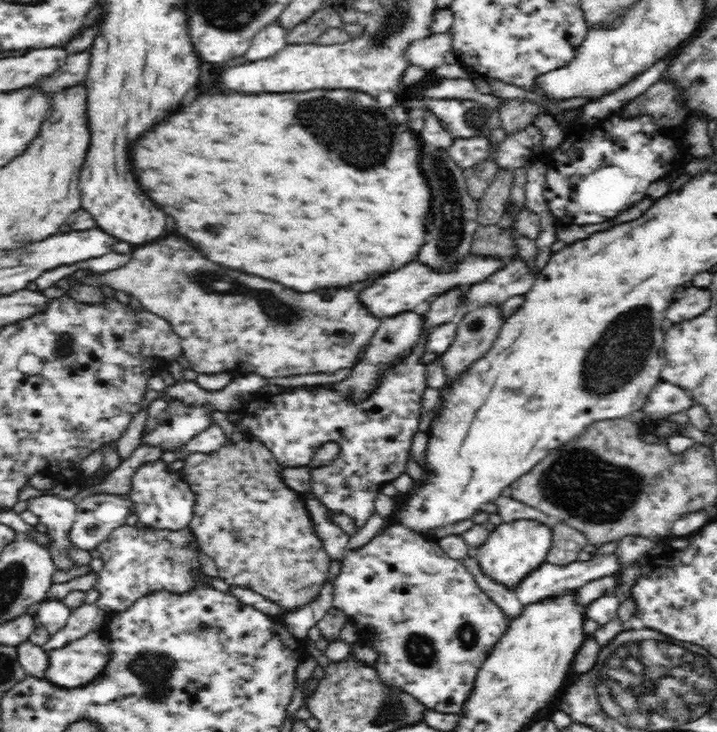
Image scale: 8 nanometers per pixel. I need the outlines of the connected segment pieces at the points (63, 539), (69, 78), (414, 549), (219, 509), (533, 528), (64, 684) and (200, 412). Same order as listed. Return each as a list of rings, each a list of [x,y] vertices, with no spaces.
[[[61,489],[48,491],[44,494],[38,494],[38,496],[30,496],[26,502],[26,509],[29,512],[34,513],[39,518],[39,522],[42,522],[48,527],[47,534],[51,538],[55,539],[54,548],[50,549],[52,555],[54,555],[54,561],[56,561],[56,568],[64,569],[74,566],[74,564],[69,564],[65,558],[63,558],[63,551],[66,550],[67,546],[72,546],[68,543],[67,532],[71,529],[72,523],[74,522],[75,516],[77,514],[77,504],[71,495],[64,492]]]
[[[86,48],[82,52],[78,51],[78,54],[74,54],[74,52],[70,54],[72,56],[67,55],[66,65],[61,70],[58,70],[58,73],[55,73],[53,78],[38,84],[38,87],[46,89],[46,91],[57,92],[62,88],[71,88],[82,84],[82,80],[88,74],[90,62],[92,62],[92,50]]]
[[[386,524],[375,534],[370,542],[366,542],[364,546],[356,548],[356,550],[347,550],[345,553],[344,570],[340,574],[340,578],[336,580],[336,594],[334,594],[334,607],[342,610],[352,622],[359,640],[364,642],[367,649],[376,652],[375,663],[372,665],[377,674],[379,684],[383,688],[393,690],[409,696],[411,700],[424,706],[426,709],[432,709],[436,712],[444,714],[457,714],[459,708],[466,700],[467,694],[471,691],[473,680],[476,678],[480,665],[488,658],[494,646],[498,644],[500,638],[508,628],[508,621],[504,619],[504,614],[499,606],[487,595],[482,587],[476,582],[474,573],[470,571],[470,567],[466,565],[466,561],[462,559],[452,558],[444,549],[441,548],[438,540],[428,538],[424,535],[411,532],[403,526],[396,524]]]
[[[246,433],[240,442],[228,441],[226,444],[219,446],[216,450],[210,451],[209,453],[190,454],[184,461],[185,466],[182,469],[183,479],[186,484],[193,487],[195,494],[197,494],[197,514],[194,515],[189,526],[196,533],[199,539],[199,546],[201,546],[204,554],[214,560],[224,582],[227,582],[231,586],[236,586],[236,588],[250,590],[250,592],[256,592],[256,594],[264,596],[268,602],[280,606],[285,613],[296,613],[303,608],[302,606],[312,604],[320,596],[322,587],[326,582],[330,562],[332,562],[332,555],[325,550],[325,544],[321,540],[321,536],[318,535],[316,527],[314,527],[314,519],[312,518],[309,506],[307,506],[307,496],[293,490],[285,482],[283,473],[286,466],[276,459],[270,447],[266,447],[264,441],[258,439],[256,435]]]
[[[526,520],[496,526],[486,544],[477,550],[476,563],[480,568],[479,573],[493,584],[514,591],[526,576],[530,576],[542,566],[551,546],[551,534],[549,528]]]
[[[101,630],[90,631],[82,638],[69,642],[62,648],[56,648],[50,651],[50,668],[46,680],[60,685],[62,689],[73,689],[82,686],[88,686],[90,682],[102,678],[102,674],[108,670],[112,662],[112,639]]]
[[[171,400],[168,412],[162,414],[160,426],[150,436],[141,438],[141,442],[160,445],[163,450],[185,443],[209,426],[212,422],[210,412],[212,410],[205,406],[184,408],[177,400]]]

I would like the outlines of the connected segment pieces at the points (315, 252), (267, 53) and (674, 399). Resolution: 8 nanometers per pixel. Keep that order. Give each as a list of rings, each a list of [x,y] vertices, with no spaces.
[[[314,90],[314,92],[306,92],[306,94],[262,94],[262,98],[246,98],[246,96],[226,96],[226,98],[214,98],[214,96],[202,96],[196,102],[192,102],[190,110],[182,110],[182,114],[178,114],[178,118],[170,118],[170,122],[166,122],[166,126],[162,126],[162,130],[154,130],[154,134],[150,134],[150,138],[146,138],[146,142],[142,142],[142,146],[138,146],[138,170],[142,170],[142,182],[146,182],[146,190],[150,190],[150,194],[154,194],[154,198],[158,198],[158,202],[162,202],[162,208],[176,218],[176,230],[180,234],[184,234],[186,238],[190,238],[212,262],[222,264],[226,268],[234,268],[240,272],[248,272],[272,282],[278,282],[286,288],[292,288],[296,292],[316,292],[322,288],[348,288],[352,284],[358,282],[370,282],[376,280],[378,276],[386,274],[386,272],[394,272],[404,268],[406,264],[414,262],[422,250],[422,246],[426,244],[426,222],[428,216],[432,214],[432,200],[434,200],[434,192],[432,186],[428,182],[428,178],[424,176],[422,170],[422,144],[418,140],[418,134],[412,132],[410,128],[406,128],[404,124],[400,124],[396,120],[396,114],[392,108],[384,108],[380,106],[370,93],[355,90]]]
[[[276,23],[268,26],[266,29],[260,30],[254,36],[250,43],[250,50],[245,52],[244,58],[248,62],[252,62],[252,60],[256,62],[256,60],[264,60],[264,58],[275,56],[287,45],[286,34],[287,31],[280,29],[280,26],[276,25]]]
[[[661,378],[660,382],[656,382],[654,390],[650,392],[650,398],[648,398],[644,412],[648,414],[649,422],[666,418],[674,412],[684,411],[684,408],[688,408],[690,404],[692,401],[682,388],[678,388],[678,386],[674,386]]]

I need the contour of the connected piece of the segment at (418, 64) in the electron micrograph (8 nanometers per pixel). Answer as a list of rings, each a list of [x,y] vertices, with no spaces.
[[[436,33],[409,42],[402,50],[405,66],[420,70],[433,71],[445,64],[445,56],[451,50],[451,38],[448,33]]]

